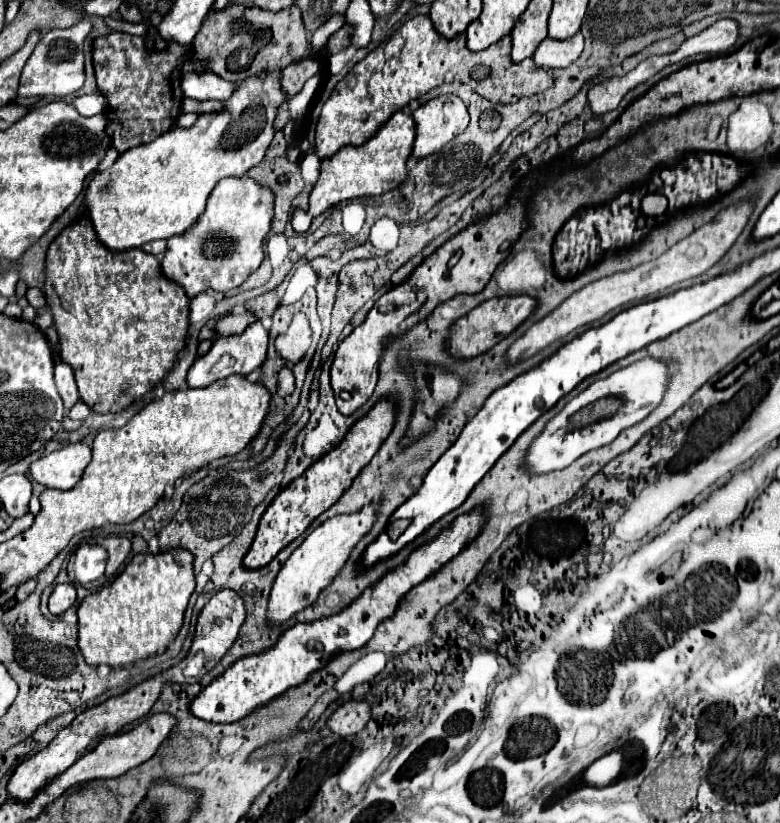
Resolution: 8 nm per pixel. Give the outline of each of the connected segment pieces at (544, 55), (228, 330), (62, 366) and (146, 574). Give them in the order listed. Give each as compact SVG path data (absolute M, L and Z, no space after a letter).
M576 33L574 37L566 41L556 41L556 39L546 39L538 45L534 51L532 59L536 65L542 69L556 69L556 67L568 67L572 65L584 49L584 37L582 33Z
M228 313L224 319L218 321L216 325L216 331L220 337L226 337L226 335L232 335L232 333L242 333L252 321L256 321L256 317L252 313Z
M58 361L56 367L54 367L54 379L56 379L58 393L60 393L62 401L64 401L64 407L66 407L66 411L70 411L76 405L76 401L80 399L72 367L68 363L64 363L64 361Z
M172 549L160 555L134 555L134 559L126 565L126 569L114 583L94 595L88 595L78 607L78 647L84 655L84 661L88 661L88 665L92 667L108 665L116 669L148 659L160 649L168 649L184 625L184 613L194 587L196 583L192 571L192 555L186 549Z

